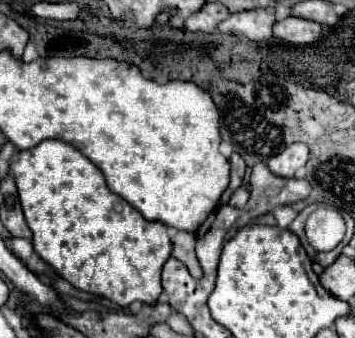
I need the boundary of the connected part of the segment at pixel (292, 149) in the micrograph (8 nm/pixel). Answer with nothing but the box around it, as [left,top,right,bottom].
[268,142,308,178]

